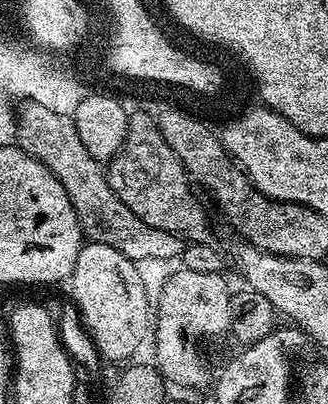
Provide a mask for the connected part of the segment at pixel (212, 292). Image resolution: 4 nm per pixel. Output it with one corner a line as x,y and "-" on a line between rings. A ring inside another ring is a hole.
178,269
163,283
157,299
157,314
153,319
153,339
155,335
154,366
168,384
176,383
179,387
203,387
207,383
207,367
203,364
203,355
199,352
199,339
215,339
218,335
226,336
231,329
229,305
233,294
233,287
227,284
226,274
197,273
186,269

